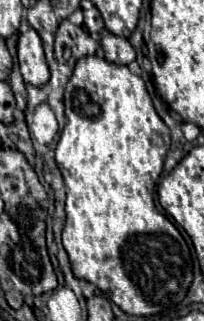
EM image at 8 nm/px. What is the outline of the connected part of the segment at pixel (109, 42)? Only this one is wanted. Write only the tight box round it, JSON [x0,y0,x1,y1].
[102,33,134,65]

